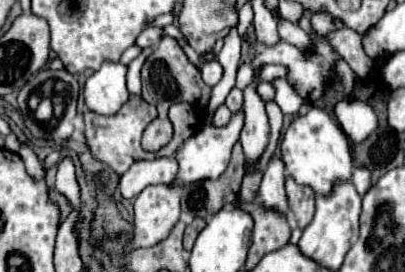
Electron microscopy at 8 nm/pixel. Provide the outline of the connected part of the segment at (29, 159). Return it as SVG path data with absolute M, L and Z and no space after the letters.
M21 143L21 147L19 147L19 157L23 159L23 163L25 163L25 167L27 167L27 171L29 171L31 177L35 177L35 179L43 179L43 177L45 177L45 171L43 171L43 167L41 167L41 161L37 159L35 151L33 151L27 143Z

